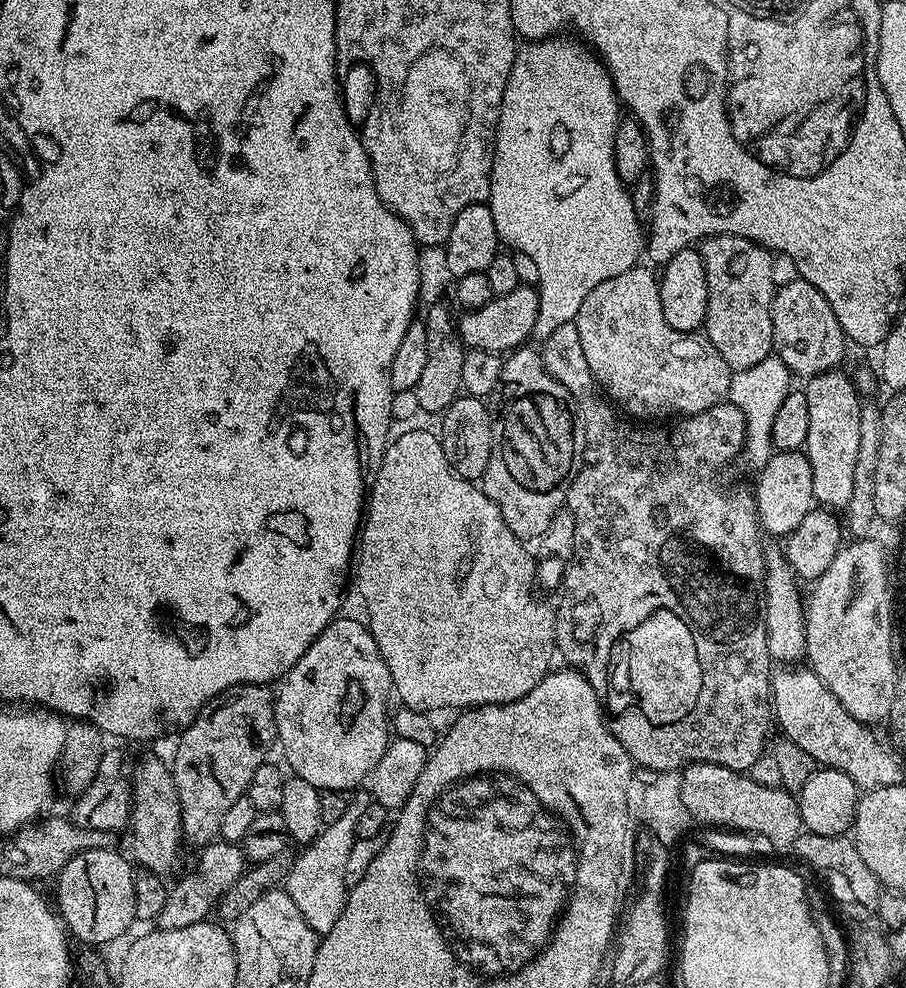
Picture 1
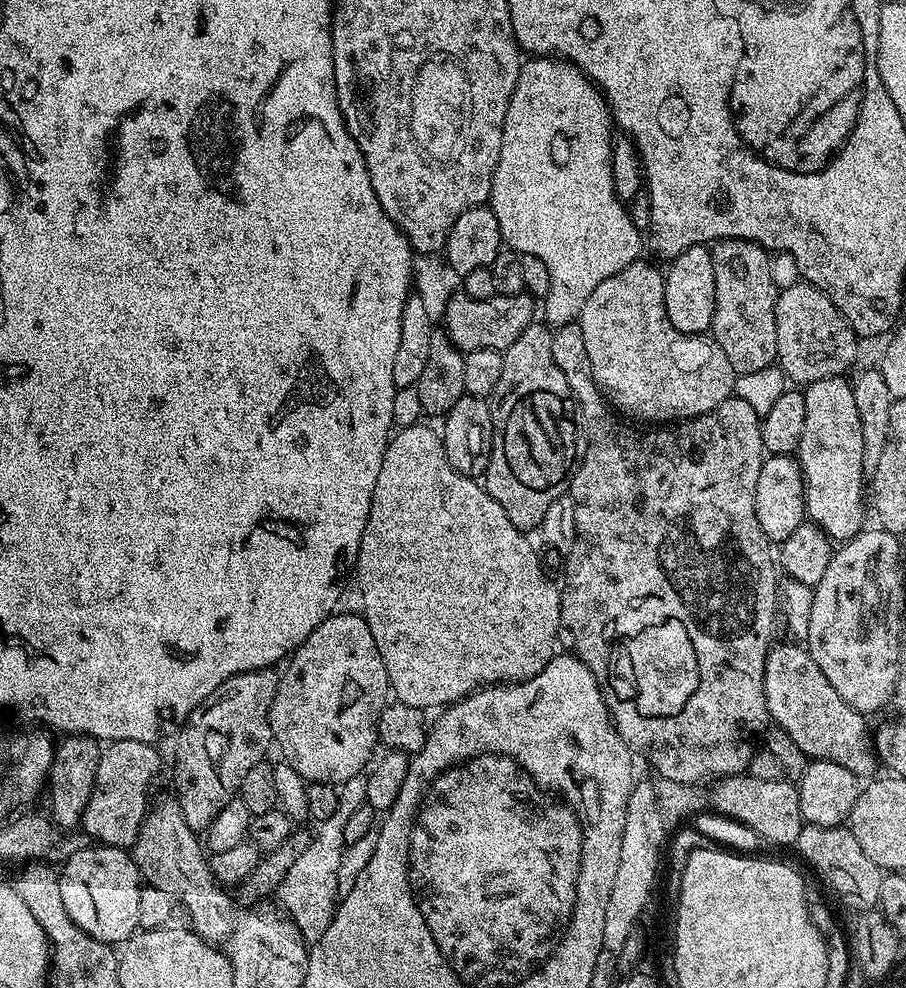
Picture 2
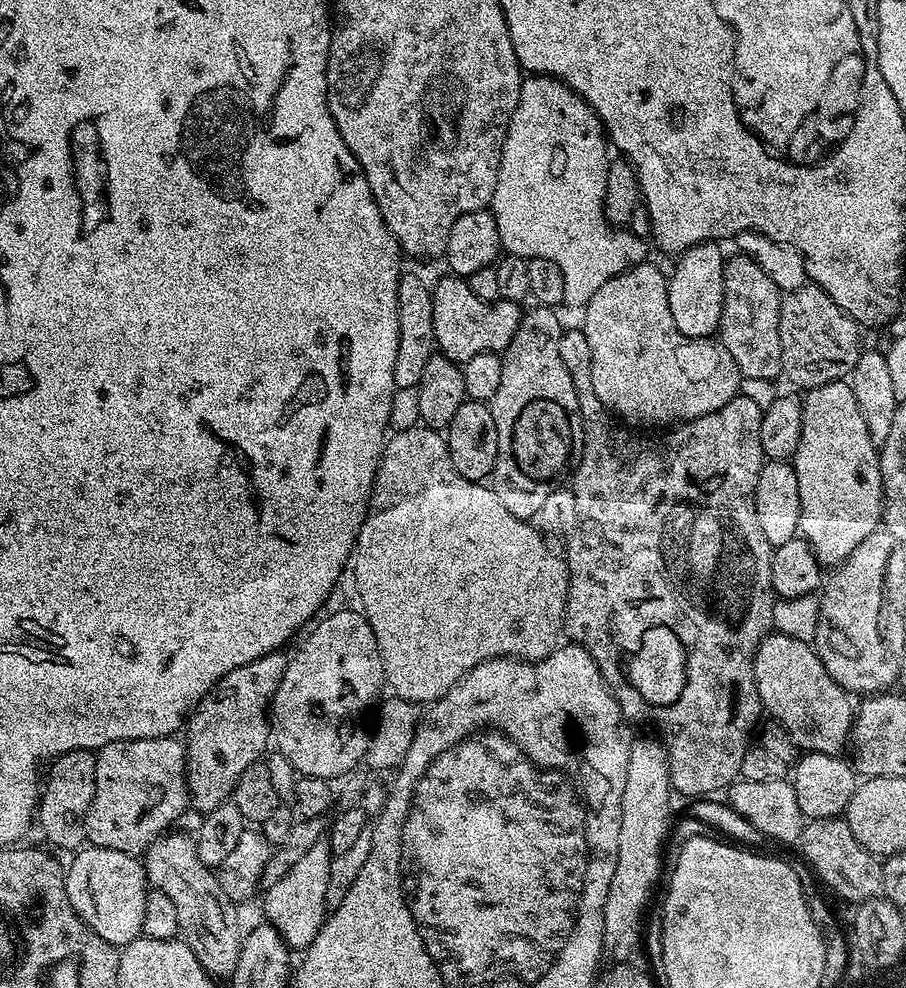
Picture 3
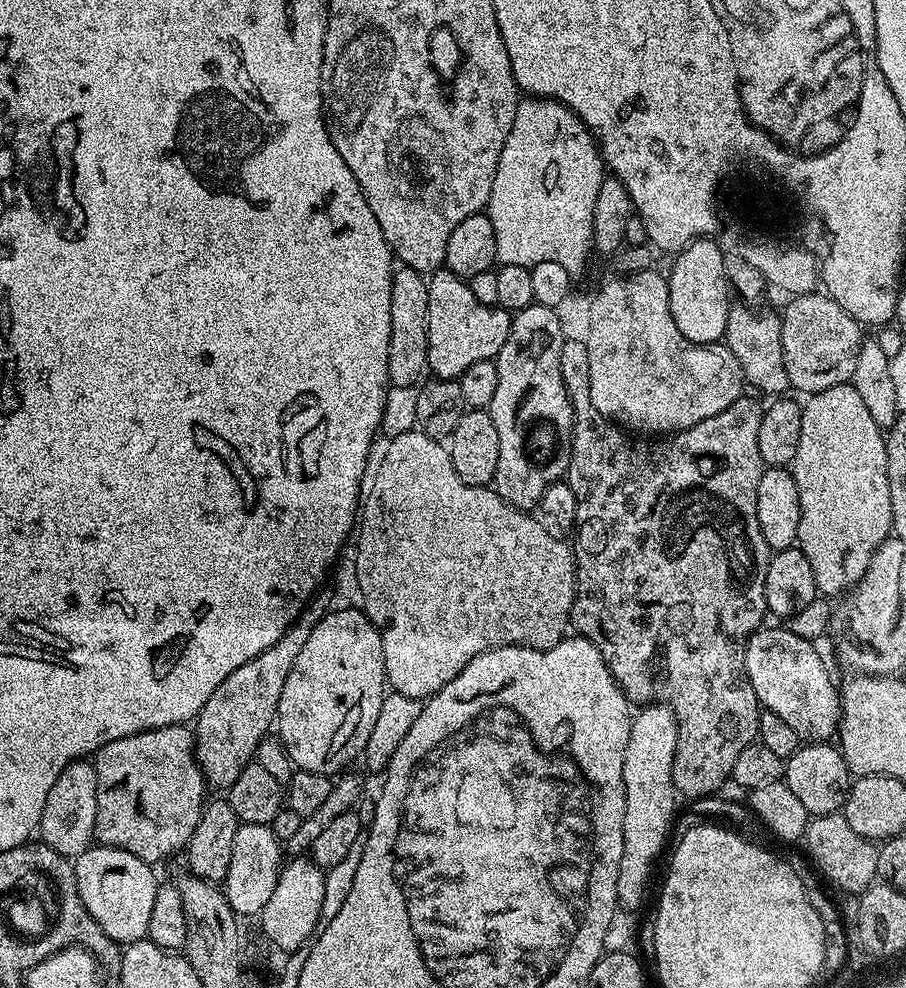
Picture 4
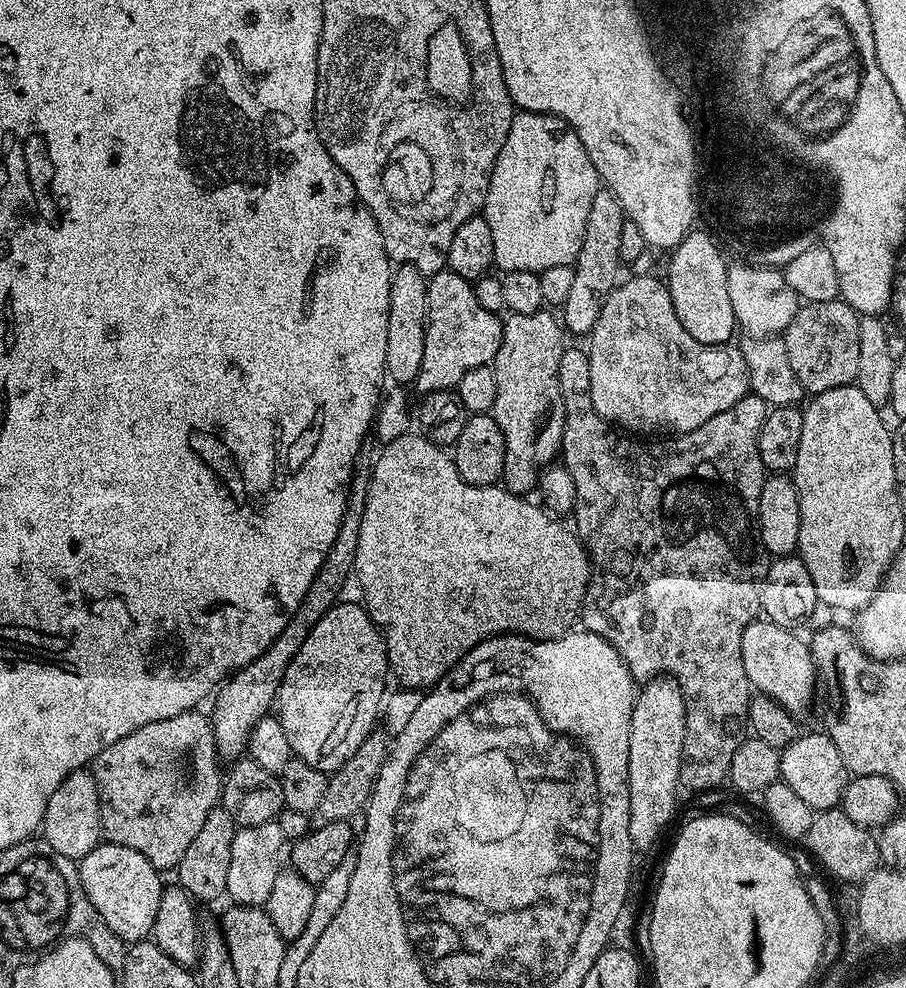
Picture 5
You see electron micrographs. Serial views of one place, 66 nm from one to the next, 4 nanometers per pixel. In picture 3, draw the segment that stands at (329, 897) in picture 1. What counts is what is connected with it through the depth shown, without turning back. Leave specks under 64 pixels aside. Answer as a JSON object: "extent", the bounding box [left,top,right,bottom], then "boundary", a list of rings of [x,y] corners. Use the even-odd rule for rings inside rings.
{"extent":[263,842,334,950],"boundary":[[[321,842],[309,850],[290,874],[286,874],[274,886],[270,886],[263,893],[264,916],[263,919],[278,930],[284,943],[292,950],[309,948],[318,938],[324,921],[329,915],[330,909],[325,904],[326,882],[330,882],[330,862],[334,853],[327,843]]]}

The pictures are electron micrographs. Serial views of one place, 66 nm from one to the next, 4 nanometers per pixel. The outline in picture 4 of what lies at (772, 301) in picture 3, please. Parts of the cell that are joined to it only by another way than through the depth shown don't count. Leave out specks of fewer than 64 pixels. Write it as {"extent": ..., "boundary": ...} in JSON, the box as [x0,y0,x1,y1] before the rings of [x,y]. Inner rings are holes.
{"extent":[723,303,790,398],"boundary":[[[737,303],[728,309],[723,343],[732,351],[734,358],[738,358],[738,366],[749,389],[757,388],[752,390],[765,392],[768,398],[783,397],[790,385],[786,374],[786,358],[782,358],[780,316],[763,316],[760,312],[751,312],[753,309],[747,303]]]}

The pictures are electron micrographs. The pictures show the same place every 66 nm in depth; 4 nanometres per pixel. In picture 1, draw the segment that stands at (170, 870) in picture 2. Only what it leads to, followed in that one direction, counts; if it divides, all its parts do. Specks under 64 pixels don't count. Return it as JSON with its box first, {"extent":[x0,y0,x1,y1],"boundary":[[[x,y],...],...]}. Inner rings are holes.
{"extent":[130,760,182,878],"boundary":[[[142,760],[136,769],[130,772],[132,789],[132,811],[130,813],[130,829],[136,837],[132,840],[131,859],[137,865],[149,864],[155,875],[164,878],[176,864],[176,855],[182,847],[181,820],[179,800],[172,800],[172,784],[168,784],[168,776],[155,762]]]}

